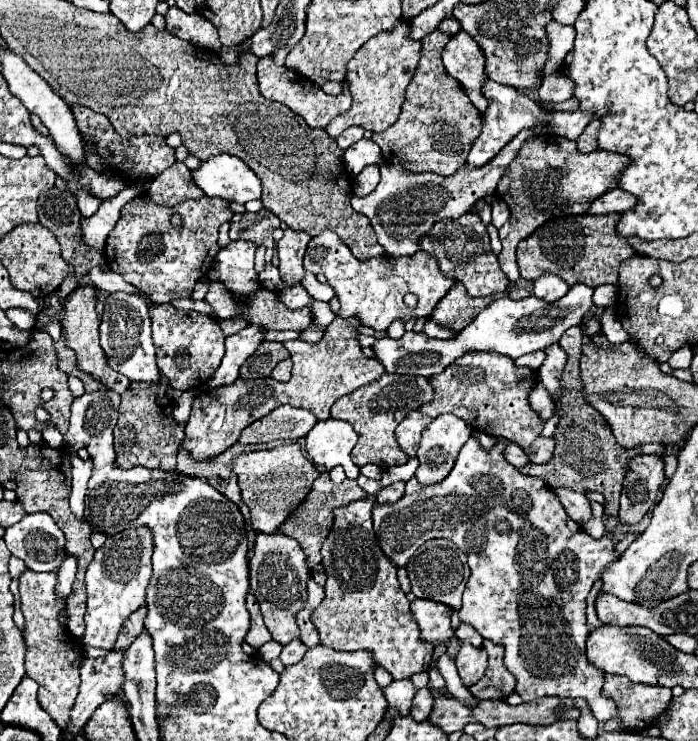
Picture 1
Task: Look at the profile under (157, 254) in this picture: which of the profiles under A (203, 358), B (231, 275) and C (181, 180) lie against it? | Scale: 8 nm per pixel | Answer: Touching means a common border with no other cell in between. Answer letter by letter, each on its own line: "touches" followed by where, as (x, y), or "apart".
A: touches (162, 303)
B: touches (214, 258)
C: touches (171, 206)

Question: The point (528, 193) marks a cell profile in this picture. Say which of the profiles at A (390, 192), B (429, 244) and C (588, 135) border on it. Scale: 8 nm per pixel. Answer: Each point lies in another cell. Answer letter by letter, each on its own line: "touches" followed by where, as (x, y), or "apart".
A: touches (513, 159)
B: touches (502, 270)
C: touches (582, 152)

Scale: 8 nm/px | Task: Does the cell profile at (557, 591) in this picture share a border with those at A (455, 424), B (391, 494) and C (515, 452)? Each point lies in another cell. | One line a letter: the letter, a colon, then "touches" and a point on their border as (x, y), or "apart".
A: touches (450, 470)
B: touches (390, 502)
C: touches (505, 458)

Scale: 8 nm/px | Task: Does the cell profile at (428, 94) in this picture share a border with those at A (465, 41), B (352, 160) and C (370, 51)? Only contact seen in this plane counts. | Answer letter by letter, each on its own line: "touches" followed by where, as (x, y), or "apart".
A: touches (455, 78)
B: touches (379, 148)
C: touches (404, 93)

